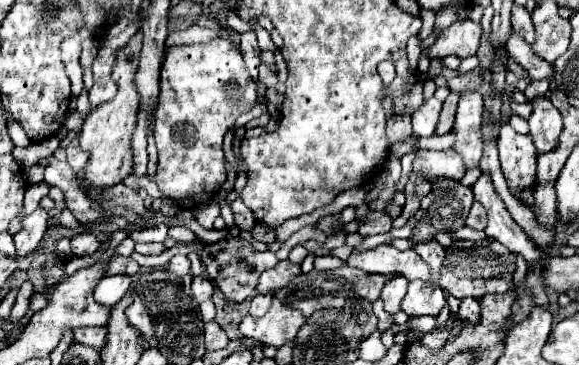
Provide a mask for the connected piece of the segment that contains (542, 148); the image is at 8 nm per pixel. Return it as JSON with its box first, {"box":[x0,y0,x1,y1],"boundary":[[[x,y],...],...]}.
{"box":[529,96,561,152],"boundary":[[[537,96],[533,100],[529,128],[537,152],[549,152],[557,148],[557,138],[561,136],[561,114],[545,96]]]}

